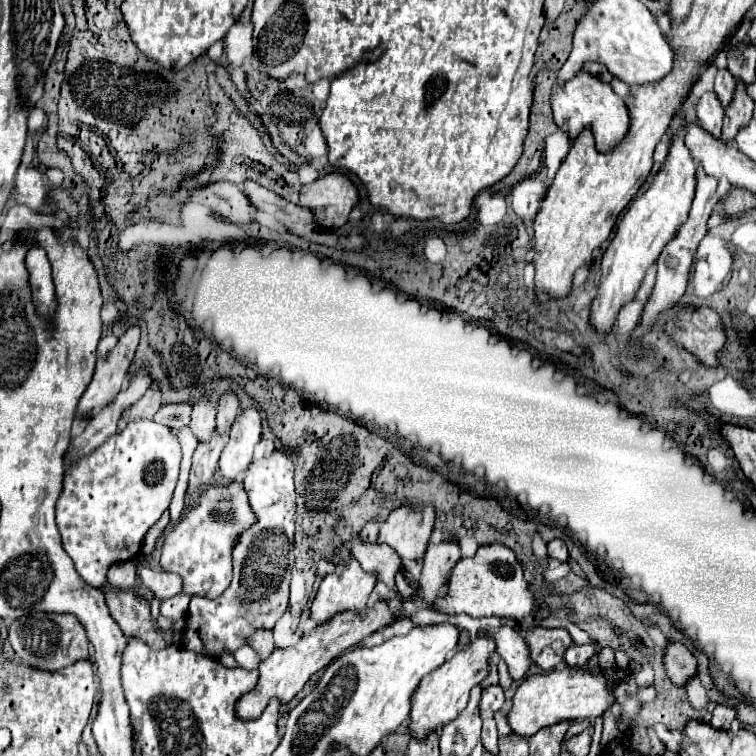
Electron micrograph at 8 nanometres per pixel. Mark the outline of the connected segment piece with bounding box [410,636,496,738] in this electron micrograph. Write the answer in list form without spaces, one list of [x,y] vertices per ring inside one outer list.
[[[474,636],[470,638],[468,646],[460,646],[442,666],[438,666],[436,670],[432,670],[428,676],[422,678],[414,698],[412,698],[412,712],[410,712],[410,736],[416,738],[424,738],[428,732],[444,726],[444,722],[450,722],[452,718],[456,718],[470,696],[470,690],[480,684],[488,672],[488,660],[494,654],[496,644],[492,638],[488,636]]]

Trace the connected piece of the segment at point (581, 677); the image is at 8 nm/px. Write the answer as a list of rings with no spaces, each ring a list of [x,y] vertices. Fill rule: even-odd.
[[[566,666],[562,672],[552,672],[550,676],[548,674],[542,674],[542,676],[530,676],[528,680],[522,682],[522,686],[518,688],[514,700],[512,700],[512,708],[508,710],[508,722],[510,722],[510,728],[512,732],[520,734],[520,736],[532,736],[536,734],[540,728],[546,728],[546,726],[552,726],[552,724],[558,724],[562,720],[576,720],[576,718],[600,718],[614,702],[614,688],[624,682],[628,678],[628,674],[632,674],[630,670],[620,670],[618,666],[614,668],[614,678],[612,682],[606,678],[606,672],[604,668],[598,672],[598,674],[592,674],[590,670],[584,670],[584,666]]]

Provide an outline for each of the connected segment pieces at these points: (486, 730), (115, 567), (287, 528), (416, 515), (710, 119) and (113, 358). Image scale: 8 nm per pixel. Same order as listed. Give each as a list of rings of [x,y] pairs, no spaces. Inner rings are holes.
[[[488,716],[484,718],[484,724],[482,724],[482,746],[496,754],[496,746],[498,746],[498,732],[496,732],[496,724],[494,724],[494,718]]]
[[[120,562],[120,564],[112,564],[108,568],[107,582],[113,587],[119,589],[130,590],[136,582],[136,566],[130,562]]]
[[[276,450],[268,458],[252,460],[244,476],[244,488],[250,498],[250,506],[258,516],[258,522],[250,526],[234,546],[234,580],[230,588],[216,600],[192,598],[188,610],[188,626],[184,630],[184,646],[208,656],[232,654],[240,646],[246,646],[246,638],[254,630],[272,630],[288,608],[290,576],[294,558],[290,548],[294,542],[294,466],[290,458]],[[276,602],[286,608],[276,608]]]
[[[402,504],[380,526],[378,542],[394,548],[400,558],[422,560],[434,528],[434,516],[430,504]]]
[[[708,92],[708,94],[704,94],[698,100],[698,104],[696,104],[696,116],[698,116],[698,122],[700,122],[700,126],[702,126],[704,132],[712,134],[714,138],[720,138],[724,110],[722,110],[720,100],[716,98],[714,92]]]
[[[134,324],[120,336],[118,344],[108,356],[98,358],[94,378],[78,404],[80,420],[86,420],[88,412],[104,408],[120,392],[124,374],[128,374],[128,368],[132,364],[138,340],[140,340],[140,326]]]

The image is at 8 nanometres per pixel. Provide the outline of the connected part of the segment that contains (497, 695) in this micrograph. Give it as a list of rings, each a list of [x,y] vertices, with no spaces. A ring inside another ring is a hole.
[[[488,686],[480,698],[480,714],[482,712],[496,712],[504,706],[504,690],[500,686]]]

